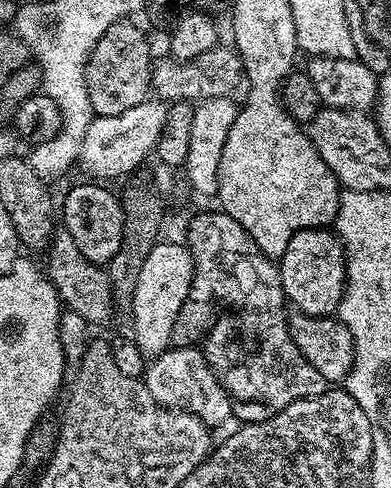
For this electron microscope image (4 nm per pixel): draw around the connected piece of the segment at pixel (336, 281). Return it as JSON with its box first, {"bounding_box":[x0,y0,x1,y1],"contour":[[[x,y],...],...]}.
{"bounding_box":[277,228,347,318],"contour":[[[327,228],[297,232],[297,236],[293,236],[293,240],[289,240],[289,248],[285,248],[285,252],[282,258],[278,259],[277,265],[283,291],[288,303],[294,309],[305,312],[314,318],[326,318],[338,311],[347,283],[347,257],[343,254],[343,244],[339,241],[338,234]]]}

